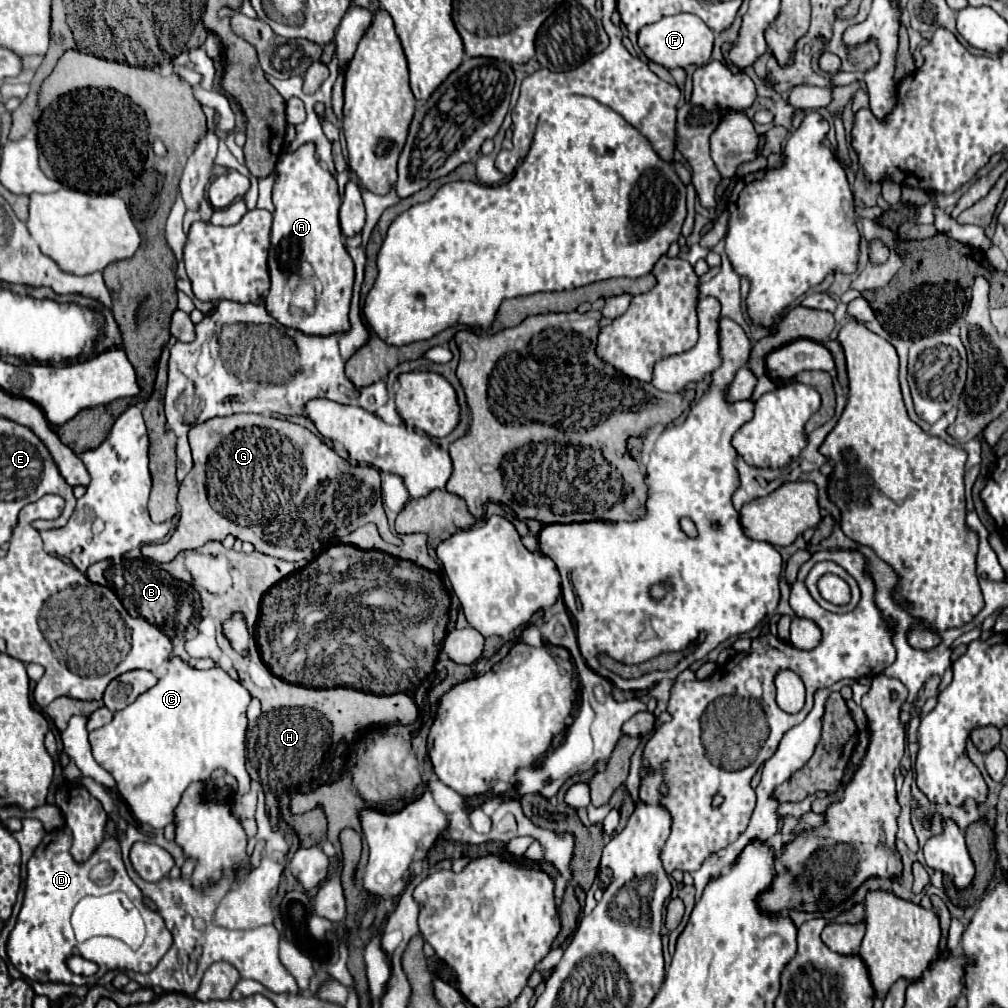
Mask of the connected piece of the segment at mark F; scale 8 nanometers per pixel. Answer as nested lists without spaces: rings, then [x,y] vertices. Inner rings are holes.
[[[678,13],[678,15],[662,17],[662,21],[656,21],[652,25],[642,27],[638,33],[638,45],[650,61],[664,65],[666,69],[704,65],[710,61],[710,53],[712,53],[712,45],[714,45],[714,33],[700,17],[694,17],[690,13]]]

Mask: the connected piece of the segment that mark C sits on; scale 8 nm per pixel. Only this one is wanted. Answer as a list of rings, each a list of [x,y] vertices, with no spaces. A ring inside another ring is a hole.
[[[172,657],[162,673],[160,681],[142,693],[132,705],[114,713],[114,719],[90,733],[94,759],[108,771],[118,783],[118,793],[126,799],[132,813],[140,823],[164,829],[174,821],[174,811],[180,803],[182,793],[190,783],[206,783],[218,767],[228,767],[228,775],[238,781],[242,793],[250,789],[250,775],[246,770],[247,709],[250,693],[234,681],[224,669],[212,667],[198,671],[178,657]]]

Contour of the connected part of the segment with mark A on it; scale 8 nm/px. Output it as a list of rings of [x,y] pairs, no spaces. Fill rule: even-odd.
[[[302,145],[288,157],[280,157],[276,165],[276,183],[272,199],[276,205],[272,225],[272,245],[268,255],[270,289],[266,293],[264,307],[280,325],[298,329],[304,335],[340,335],[350,331],[348,311],[354,287],[354,261],[346,251],[346,237],[342,235],[338,209],[340,195],[336,179],[314,159],[314,145]],[[306,261],[312,265],[314,277],[322,283],[322,291],[316,293],[316,309],[310,317],[290,319],[290,297],[300,285],[298,265]]]

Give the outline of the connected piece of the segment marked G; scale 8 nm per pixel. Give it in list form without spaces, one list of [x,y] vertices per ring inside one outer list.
[[[256,413],[214,417],[190,429],[190,447],[194,467],[180,483],[178,493],[180,523],[166,545],[144,545],[140,549],[142,555],[148,559],[154,559],[158,563],[172,561],[180,551],[198,549],[208,541],[224,541],[226,535],[234,535],[240,541],[252,543],[256,551],[264,555],[284,561],[302,561],[302,559],[310,561],[318,557],[324,549],[336,545],[342,537],[350,535],[354,529],[370,521],[378,525],[384,541],[400,545],[400,539],[388,531],[386,513],[380,497],[380,471],[376,467],[366,465],[366,489],[364,489],[364,467],[350,465],[348,461],[338,457],[328,445],[324,445],[312,431],[308,431],[302,425]]]

